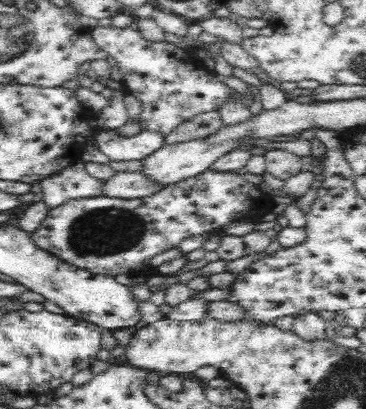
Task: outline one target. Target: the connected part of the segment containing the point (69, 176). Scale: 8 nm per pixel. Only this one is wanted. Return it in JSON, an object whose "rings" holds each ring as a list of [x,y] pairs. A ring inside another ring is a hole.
{"rings":[[[82,160],[41,181],[42,203],[46,205],[48,212],[68,200],[100,195],[103,183],[85,172]]]}

